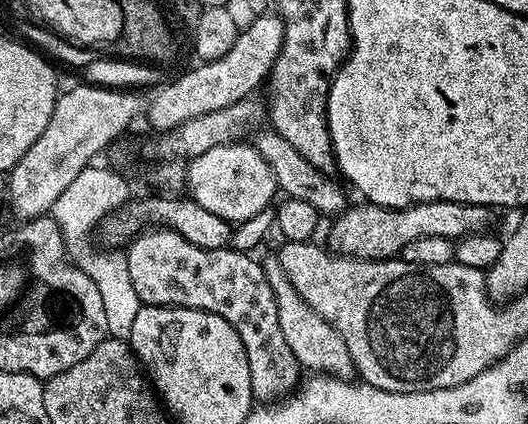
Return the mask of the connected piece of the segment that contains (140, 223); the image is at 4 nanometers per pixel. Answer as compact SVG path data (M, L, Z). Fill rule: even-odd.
M159 197L155 204L150 207L147 203L139 203L136 207L132 205L123 205L114 213L106 216L105 222L102 224L103 235L111 243L126 244L136 238L144 229L154 225L159 229L175 231L189 241L193 245L197 245L201 249L217 249L228 244L233 230L232 224L227 220L217 217L217 213L209 213L209 209L201 209L201 205L197 205L194 199L190 197Z

